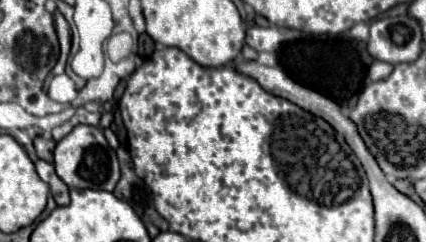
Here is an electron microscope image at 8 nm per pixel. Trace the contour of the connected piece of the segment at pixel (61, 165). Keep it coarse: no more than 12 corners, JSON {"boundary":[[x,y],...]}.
{"boundary":[[77,125],[55,147],[57,175],[113,191],[121,173],[99,127]]}

